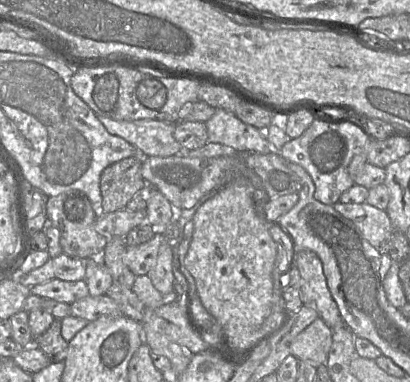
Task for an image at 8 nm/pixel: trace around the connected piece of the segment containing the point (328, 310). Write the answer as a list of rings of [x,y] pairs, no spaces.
[[[311,250],[299,251],[296,255],[295,266],[298,268],[301,277],[303,305],[315,309],[331,330],[344,326],[345,322],[330,294],[323,273],[323,265],[318,255]]]

